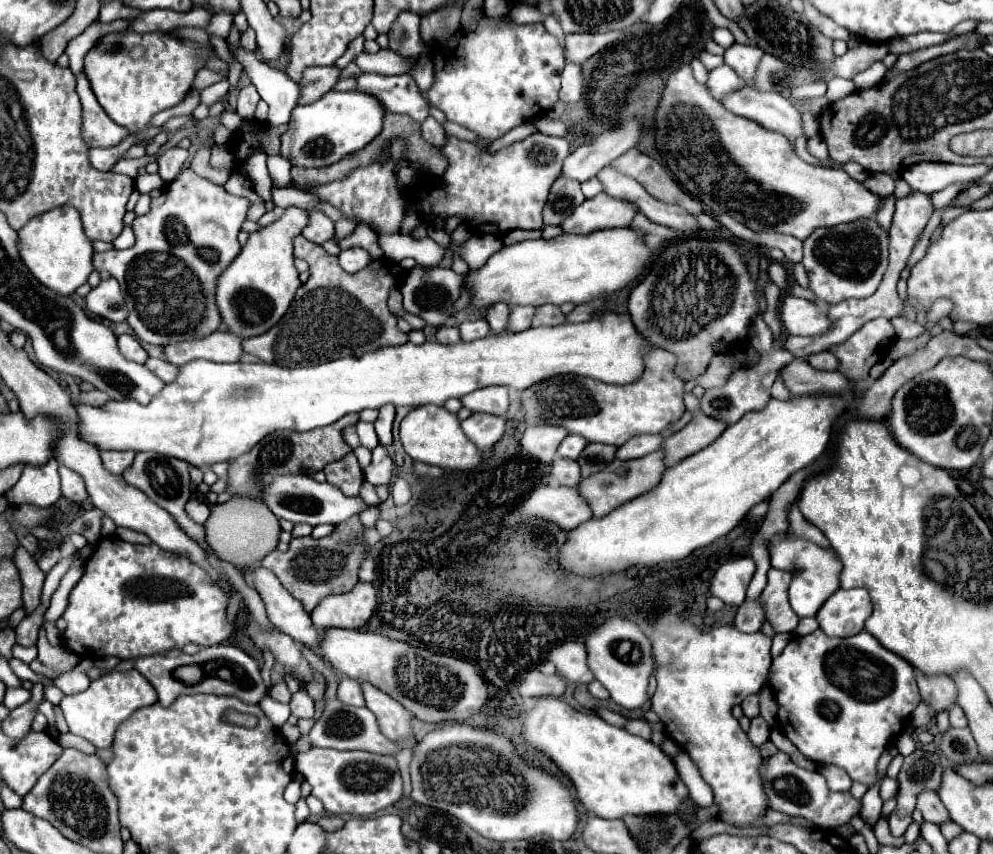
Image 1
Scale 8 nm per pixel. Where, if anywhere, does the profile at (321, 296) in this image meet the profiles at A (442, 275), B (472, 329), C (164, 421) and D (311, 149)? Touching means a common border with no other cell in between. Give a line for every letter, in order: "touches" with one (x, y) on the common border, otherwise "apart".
A: touches (402, 280)
B: apart
C: touches (334, 359)
D: apart

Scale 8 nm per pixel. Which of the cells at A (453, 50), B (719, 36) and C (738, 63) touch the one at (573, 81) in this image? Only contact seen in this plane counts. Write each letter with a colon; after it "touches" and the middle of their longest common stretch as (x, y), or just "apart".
A: touches (560, 81)
B: apart
C: apart

